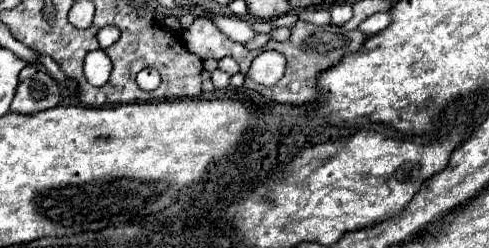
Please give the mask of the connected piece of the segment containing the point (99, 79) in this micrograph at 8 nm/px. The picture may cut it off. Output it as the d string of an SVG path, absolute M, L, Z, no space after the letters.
M103 49L87 53L87 57L85 57L85 77L91 85L95 85L95 87L105 85L109 81L111 69L113 69L111 59L105 55Z

